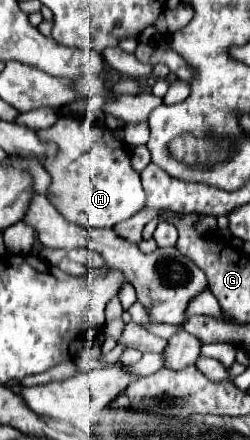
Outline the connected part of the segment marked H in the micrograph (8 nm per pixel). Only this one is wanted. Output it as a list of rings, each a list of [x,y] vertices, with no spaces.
[[[61,115],[55,125],[39,129],[37,135],[43,143],[57,145],[57,153],[41,165],[51,175],[47,199],[67,221],[87,229],[111,229],[143,209],[145,193],[139,185],[139,173],[129,163],[127,145],[115,139],[107,127],[93,125],[93,133],[85,133],[79,117]]]

